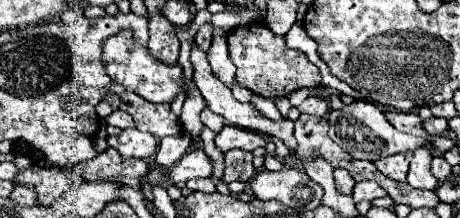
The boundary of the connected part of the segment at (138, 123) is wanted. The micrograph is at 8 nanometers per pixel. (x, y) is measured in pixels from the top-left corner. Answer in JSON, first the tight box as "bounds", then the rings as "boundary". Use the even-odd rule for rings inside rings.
{"bounds":[121,91,183,137],"boundary":[[[125,91],[121,95],[121,111],[127,111],[135,119],[135,127],[141,131],[149,131],[155,137],[165,137],[165,135],[175,135],[183,127],[179,119],[171,113],[169,103],[149,103],[137,93]]]}

